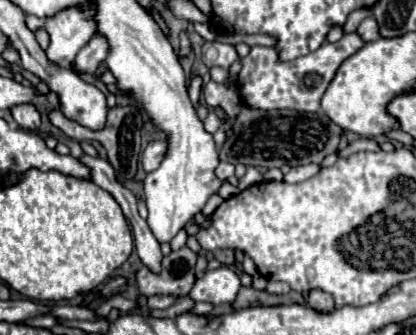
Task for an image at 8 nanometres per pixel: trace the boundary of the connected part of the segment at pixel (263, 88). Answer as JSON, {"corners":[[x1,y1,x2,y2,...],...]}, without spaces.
{"corners":[[358,33,344,35,338,43,324,43,314,53,298,57,288,63,278,63,278,51,274,47,252,47,246,57,240,59,242,69,238,73,238,93,244,105,252,109,294,109,294,111,318,111,320,99,328,89,332,77,344,59,354,55,364,41]]}

